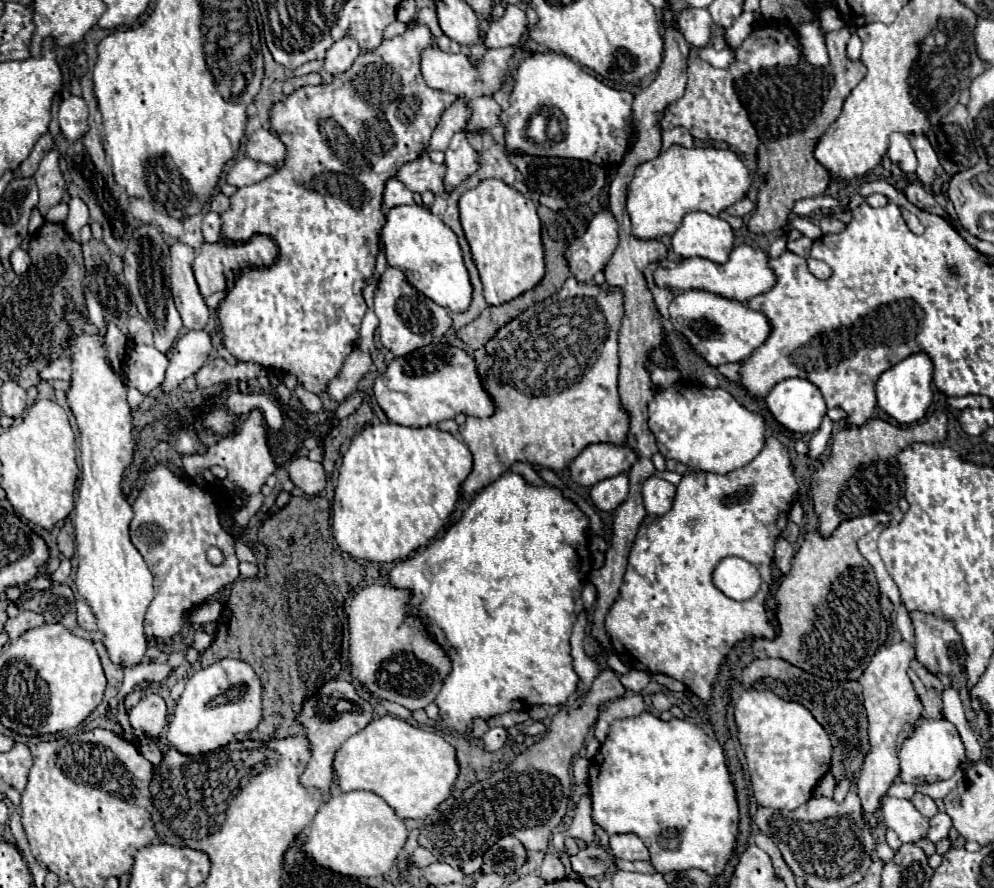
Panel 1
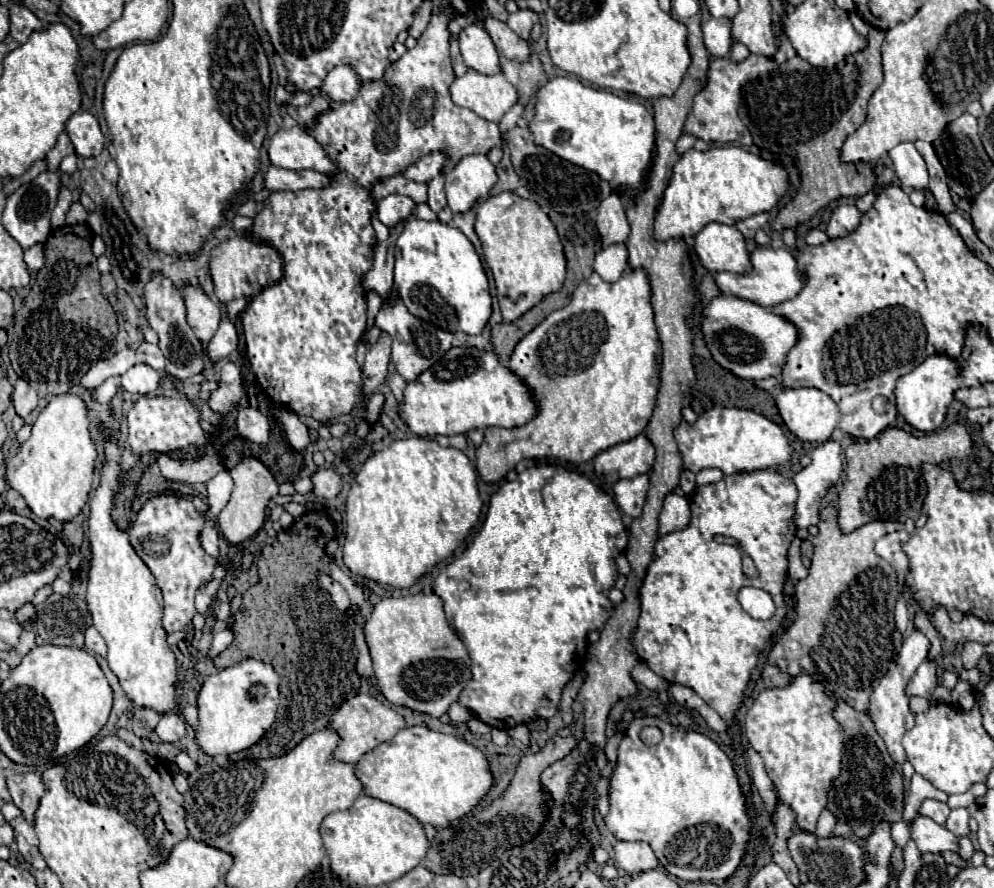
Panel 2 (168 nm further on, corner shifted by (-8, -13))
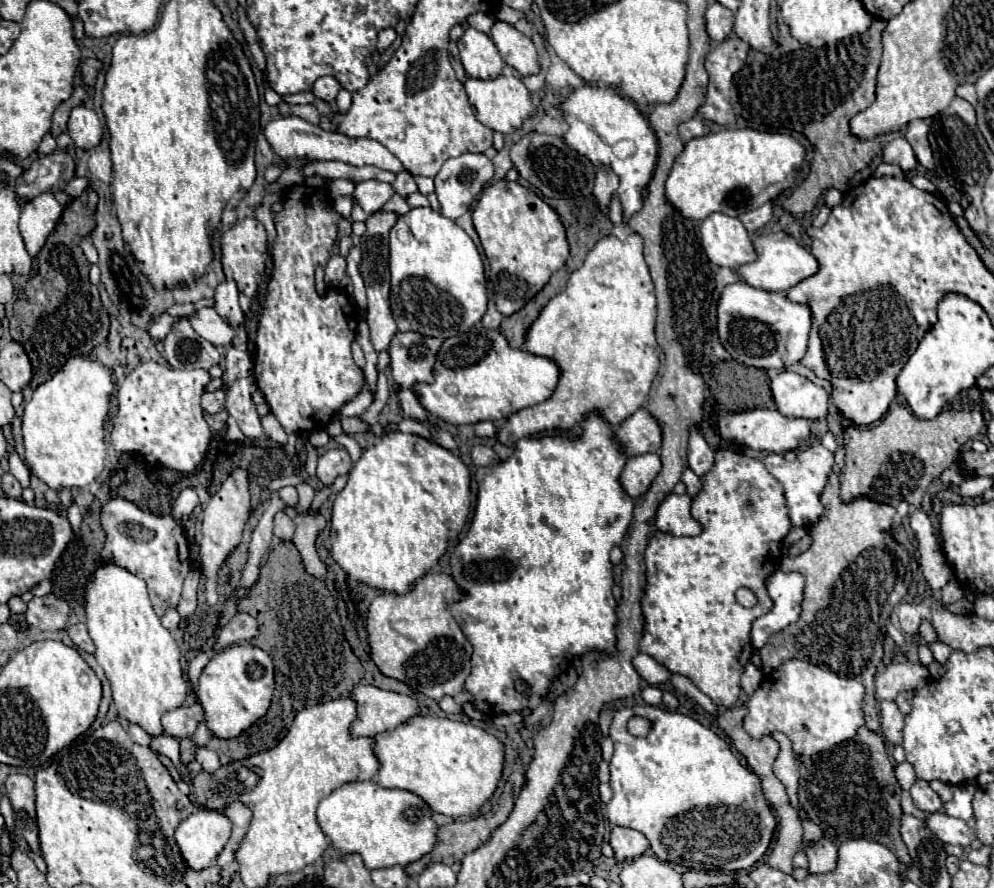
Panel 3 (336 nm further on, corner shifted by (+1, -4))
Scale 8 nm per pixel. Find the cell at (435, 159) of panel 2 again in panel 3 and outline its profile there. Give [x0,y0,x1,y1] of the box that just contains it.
[265,116,403,172]

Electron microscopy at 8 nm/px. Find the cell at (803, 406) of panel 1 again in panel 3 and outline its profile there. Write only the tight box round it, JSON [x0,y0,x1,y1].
[771,372,829,420]

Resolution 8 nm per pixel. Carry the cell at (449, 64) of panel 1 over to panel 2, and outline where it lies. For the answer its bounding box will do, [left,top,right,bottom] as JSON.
[450,69,518,123]

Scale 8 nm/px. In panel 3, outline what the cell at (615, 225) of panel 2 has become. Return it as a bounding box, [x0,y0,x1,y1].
[593,166,619,214]

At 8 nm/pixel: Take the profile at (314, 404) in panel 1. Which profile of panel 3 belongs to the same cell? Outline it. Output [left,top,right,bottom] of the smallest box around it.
[341,418,369,434]

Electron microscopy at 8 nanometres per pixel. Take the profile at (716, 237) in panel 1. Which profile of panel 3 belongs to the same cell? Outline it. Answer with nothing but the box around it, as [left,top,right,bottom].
[701,212,757,268]

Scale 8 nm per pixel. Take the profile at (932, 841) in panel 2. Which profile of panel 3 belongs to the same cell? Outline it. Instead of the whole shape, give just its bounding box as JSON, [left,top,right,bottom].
[927,812,975,848]

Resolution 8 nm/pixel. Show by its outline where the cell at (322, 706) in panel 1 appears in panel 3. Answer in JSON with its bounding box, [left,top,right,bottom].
[351,686,417,738]

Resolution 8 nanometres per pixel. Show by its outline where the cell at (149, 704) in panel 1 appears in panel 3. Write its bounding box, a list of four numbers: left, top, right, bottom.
[161,702,203,738]

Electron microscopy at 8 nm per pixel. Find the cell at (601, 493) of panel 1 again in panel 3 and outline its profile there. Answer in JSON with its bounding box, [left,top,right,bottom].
[619,454,661,500]

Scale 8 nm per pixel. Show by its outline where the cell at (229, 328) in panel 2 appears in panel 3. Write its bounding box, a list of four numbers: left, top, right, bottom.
[215,282,243,328]

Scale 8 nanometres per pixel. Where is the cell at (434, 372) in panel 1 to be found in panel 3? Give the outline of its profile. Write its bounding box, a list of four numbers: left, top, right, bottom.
[415,326,559,424]

